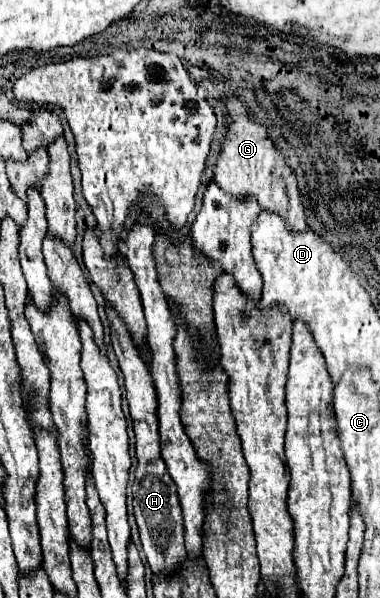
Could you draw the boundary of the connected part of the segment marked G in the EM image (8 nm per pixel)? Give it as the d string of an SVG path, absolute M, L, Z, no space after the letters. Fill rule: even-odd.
M230 97L226 101L226 107L234 121L228 129L228 137L222 141L222 153L216 163L216 173L214 173L216 185L234 199L254 197L260 209L278 213L292 231L304 233L308 225L306 225L304 209L302 209L300 195L296 189L296 179L286 159L274 149L274 143L268 141L266 129L248 115L248 109L236 97ZM284 179L288 179L288 183Z

